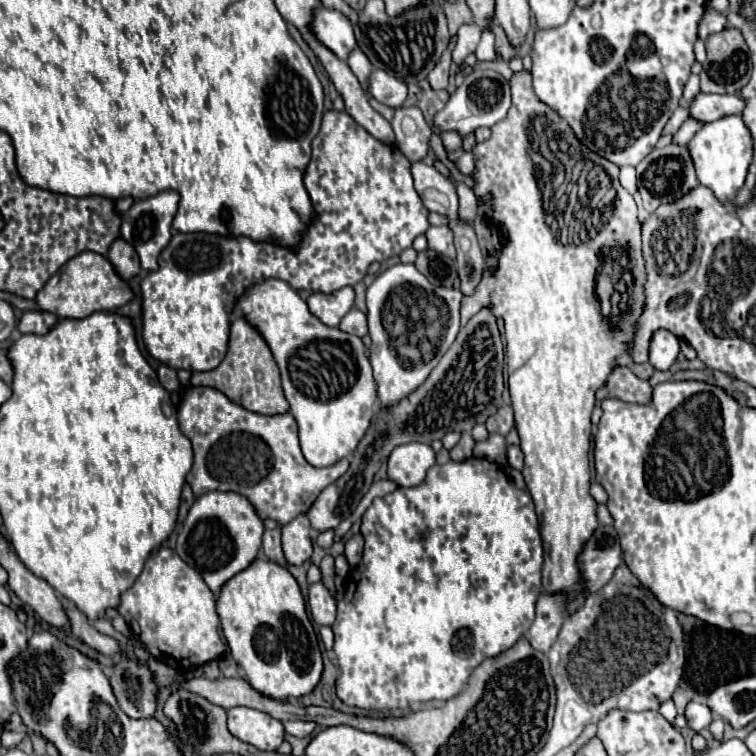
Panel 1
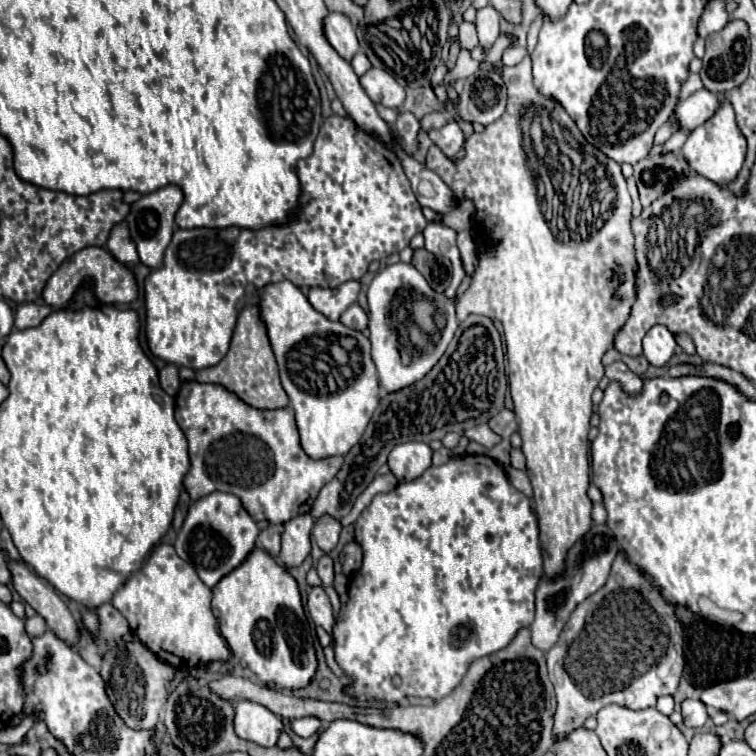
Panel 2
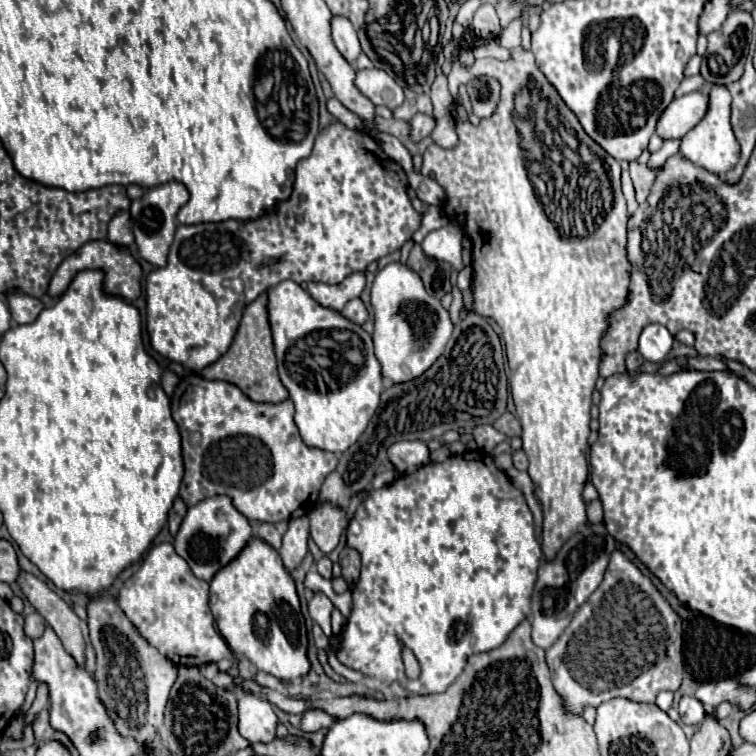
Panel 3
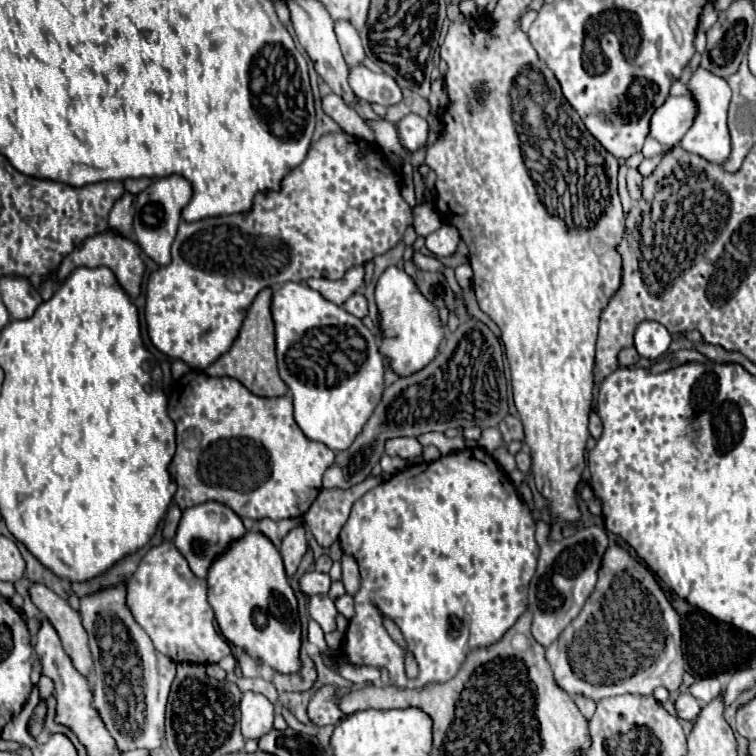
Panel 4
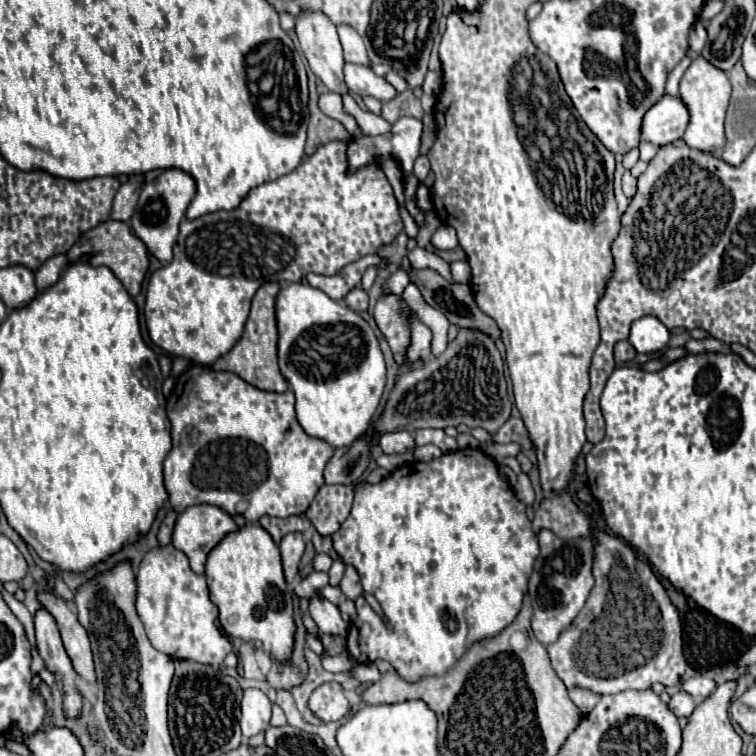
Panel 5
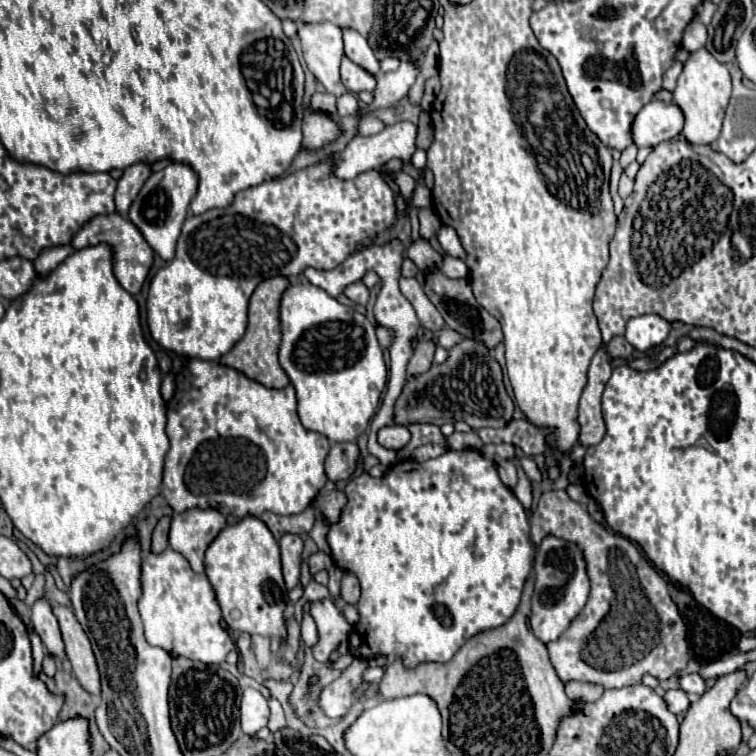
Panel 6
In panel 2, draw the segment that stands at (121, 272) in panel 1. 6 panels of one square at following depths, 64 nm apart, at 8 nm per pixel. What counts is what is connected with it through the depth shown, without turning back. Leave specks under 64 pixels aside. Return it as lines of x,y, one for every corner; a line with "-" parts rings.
126,222
114,226
114,230
112,230
112,234
110,234
108,242
106,242
106,250
128,268
132,268
132,266
136,266
140,262
138,252
136,252
136,244
132,242
132,238
128,234

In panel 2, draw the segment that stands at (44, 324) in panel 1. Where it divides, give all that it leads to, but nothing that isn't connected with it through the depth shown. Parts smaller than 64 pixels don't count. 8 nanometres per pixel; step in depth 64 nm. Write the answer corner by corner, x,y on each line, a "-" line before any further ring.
20,304
16,310
16,328
36,328
40,326
48,316
52,314
52,308
46,304

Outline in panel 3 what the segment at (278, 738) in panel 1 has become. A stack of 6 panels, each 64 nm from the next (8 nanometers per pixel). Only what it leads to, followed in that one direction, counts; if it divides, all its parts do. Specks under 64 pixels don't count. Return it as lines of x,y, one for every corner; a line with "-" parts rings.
244,694
238,700
238,732
252,744
268,744
276,738
278,718
270,702
260,696

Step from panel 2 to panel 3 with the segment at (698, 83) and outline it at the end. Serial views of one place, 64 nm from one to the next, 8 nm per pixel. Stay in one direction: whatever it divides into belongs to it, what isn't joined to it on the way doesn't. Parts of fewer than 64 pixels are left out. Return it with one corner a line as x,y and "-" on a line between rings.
698,74
698,76
690,76
690,78
684,78
682,84
678,86
676,90
676,96
686,96
688,92
694,92
694,90
700,90
704,86
704,78

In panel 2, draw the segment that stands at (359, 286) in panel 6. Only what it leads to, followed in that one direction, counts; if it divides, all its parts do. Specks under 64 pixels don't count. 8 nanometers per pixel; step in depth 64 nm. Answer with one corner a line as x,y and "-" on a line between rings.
352,304
352,306
340,316
340,322
342,322
346,328
356,328
358,332
364,332
366,326
368,326
366,312
364,312
358,304

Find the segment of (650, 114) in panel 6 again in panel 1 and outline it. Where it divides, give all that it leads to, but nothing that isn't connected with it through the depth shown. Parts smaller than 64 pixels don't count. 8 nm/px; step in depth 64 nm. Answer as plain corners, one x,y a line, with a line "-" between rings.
698,94
690,104
690,116
700,122
712,122
724,116
738,116
744,110
744,98
738,94

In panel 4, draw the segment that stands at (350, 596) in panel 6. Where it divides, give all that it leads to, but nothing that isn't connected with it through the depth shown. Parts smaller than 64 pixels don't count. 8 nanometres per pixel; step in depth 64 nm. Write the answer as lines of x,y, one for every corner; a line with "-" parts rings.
342,554
342,582
346,586
348,594
356,594
360,588
360,572
358,572
358,564
356,558
352,554

